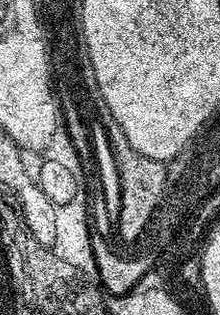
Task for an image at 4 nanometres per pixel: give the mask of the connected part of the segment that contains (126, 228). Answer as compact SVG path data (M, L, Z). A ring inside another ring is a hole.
M98 102L96 106L95 122L103 127L107 135L111 153L114 155L115 169L118 173L120 199L117 201L115 224L117 223L118 236L124 240L138 232L138 228L142 227L149 217L149 212L153 210L153 204L157 202L157 197L163 195L163 185L166 183L165 170L163 170L160 159L143 157L143 153L139 153L139 149L134 149L131 146L131 141L127 141L123 129L119 129L119 121L115 121L115 117L111 117L111 109L107 109L105 103Z

